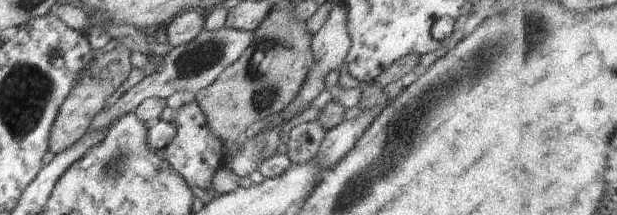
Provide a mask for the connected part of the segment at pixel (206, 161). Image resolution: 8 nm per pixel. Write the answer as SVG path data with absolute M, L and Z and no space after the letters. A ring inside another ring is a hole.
M195 101L179 107L178 116L173 119L173 123L177 127L176 135L166 147L159 151L160 155L186 180L189 186L208 191L227 146L212 135L206 118Z

